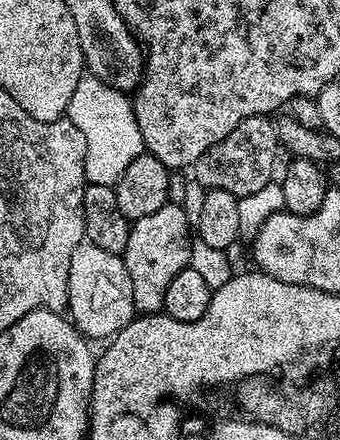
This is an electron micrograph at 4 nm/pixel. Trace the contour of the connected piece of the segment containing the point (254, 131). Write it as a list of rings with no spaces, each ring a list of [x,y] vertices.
[[[269,116],[259,118],[248,118],[239,124],[219,144],[215,144],[197,161],[192,167],[191,174],[197,177],[197,182],[205,190],[222,190],[231,192],[235,197],[241,199],[257,192],[264,185],[272,183],[273,165],[277,162],[277,127],[274,119]]]

